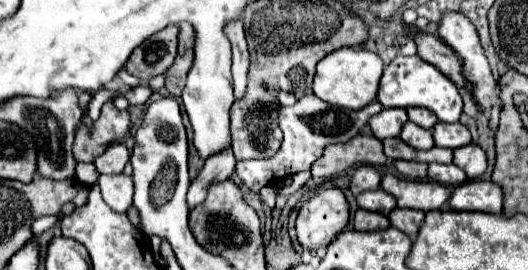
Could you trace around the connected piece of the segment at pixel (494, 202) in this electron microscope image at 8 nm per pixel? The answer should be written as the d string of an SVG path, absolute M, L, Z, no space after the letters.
M493 181L463 183L453 189L449 207L457 209L457 211L501 213L503 211L503 193L501 193L501 187Z

